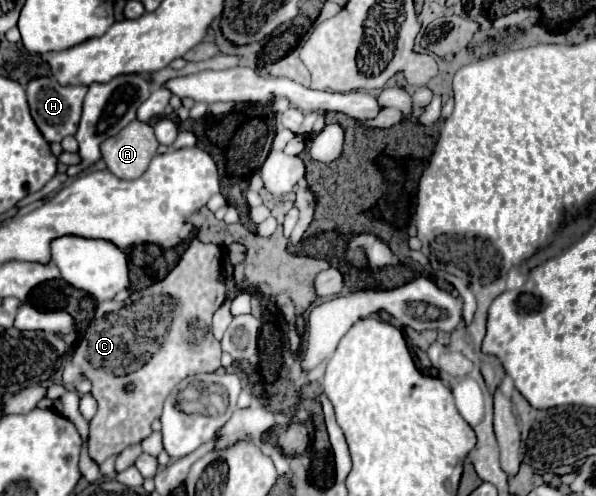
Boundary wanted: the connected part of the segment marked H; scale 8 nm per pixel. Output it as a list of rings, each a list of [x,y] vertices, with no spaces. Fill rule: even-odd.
[[[32,76],[26,84],[26,96],[28,96],[28,106],[32,112],[32,118],[36,122],[36,126],[40,128],[42,136],[48,142],[60,142],[64,136],[70,136],[76,132],[78,122],[80,122],[80,114],[82,114],[82,100],[88,92],[88,86],[84,84],[76,84],[76,86],[62,86],[56,84],[54,78],[50,76]]]

